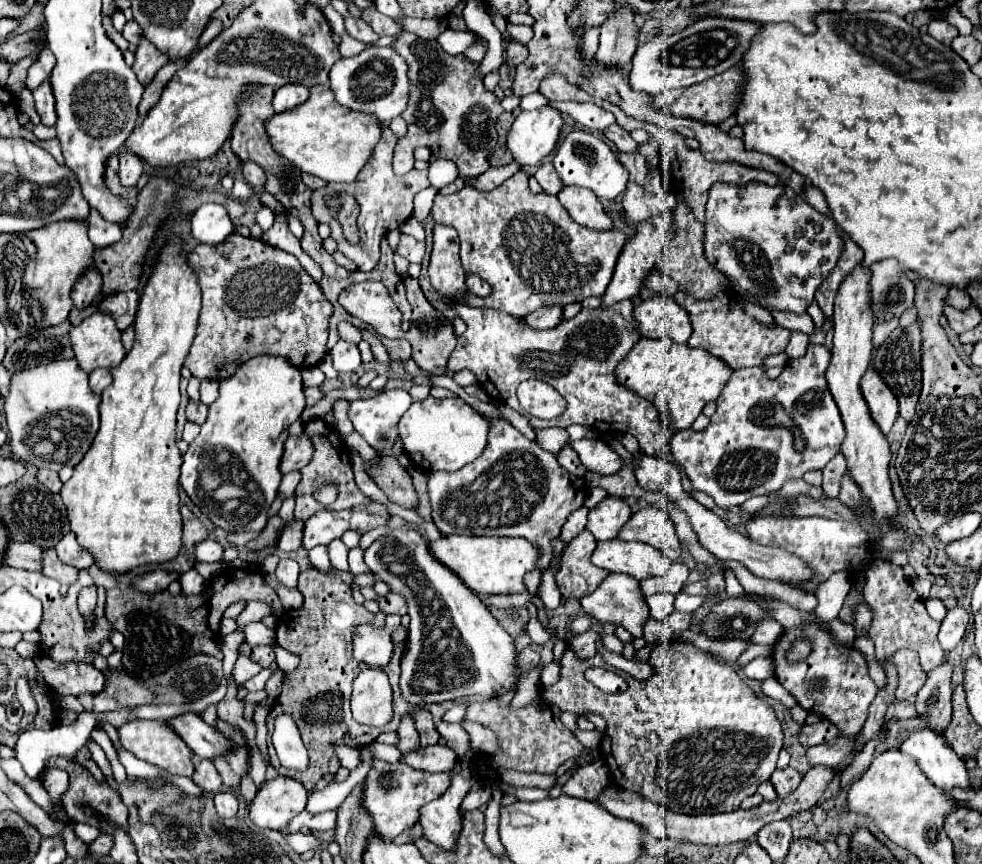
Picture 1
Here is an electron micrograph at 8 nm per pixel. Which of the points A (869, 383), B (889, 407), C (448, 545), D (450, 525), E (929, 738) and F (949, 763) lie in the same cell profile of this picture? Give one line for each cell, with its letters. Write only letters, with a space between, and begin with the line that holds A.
A B
C
D
E F

